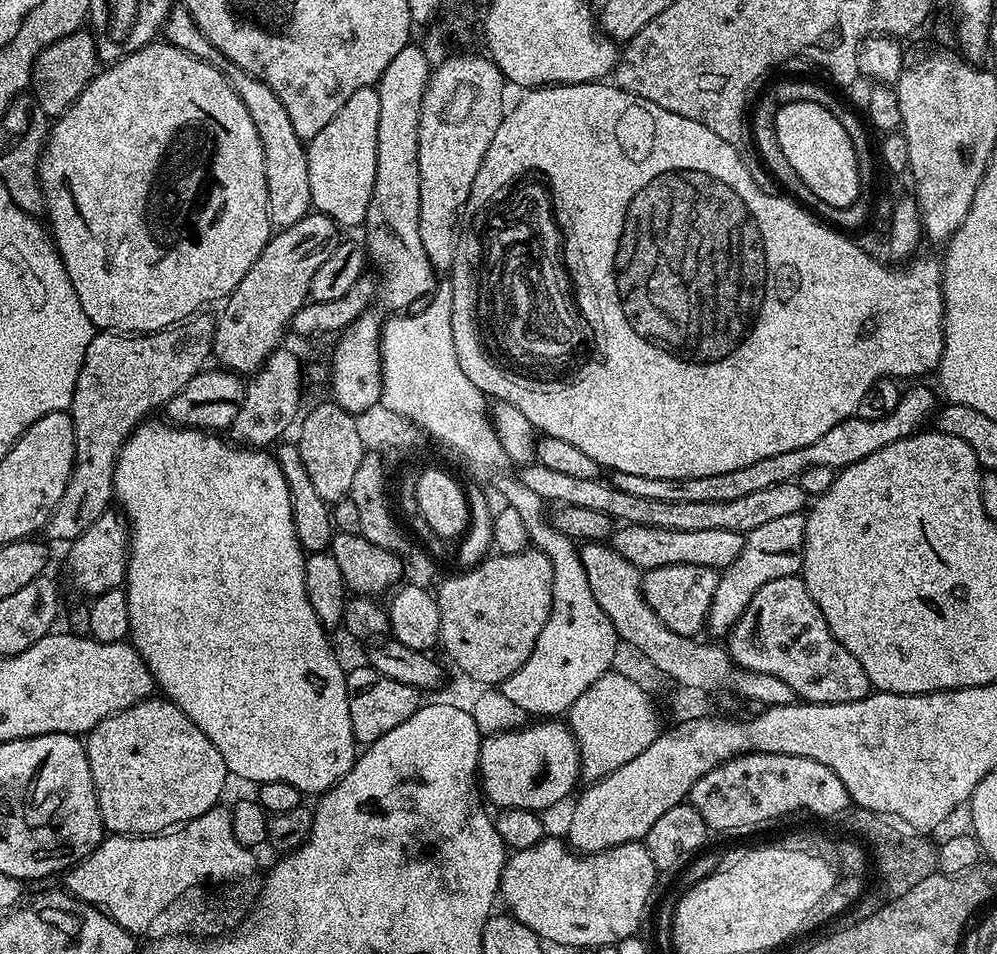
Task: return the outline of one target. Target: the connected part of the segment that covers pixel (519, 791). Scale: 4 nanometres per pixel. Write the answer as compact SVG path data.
M540 718L508 732L485 735L480 741L478 784L486 800L488 795L487 803L496 804L497 809L521 808L547 813L547 808L562 803L568 795L571 797L581 780L580 751L563 719Z

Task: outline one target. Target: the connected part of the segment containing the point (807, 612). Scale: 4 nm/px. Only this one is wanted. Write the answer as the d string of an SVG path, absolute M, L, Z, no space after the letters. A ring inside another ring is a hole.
M800 576L774 578L774 582L766 582L762 590L750 598L750 606L746 606L742 618L738 618L732 627L726 647L736 667L782 678L782 682L786 682L801 701L810 704L841 704L858 702L870 695L866 670L862 670L854 654L850 654L850 650L846 650L846 646L834 638L826 618L822 618L822 610L818 610L818 602L810 598L810 590L806 590Z

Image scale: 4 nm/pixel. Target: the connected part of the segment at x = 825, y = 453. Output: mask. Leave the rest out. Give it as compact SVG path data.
M916 382L913 388L905 387L900 393L898 406L886 418L862 418L851 416L849 420L838 422L838 426L830 426L818 442L810 442L810 446L802 446L798 450L786 450L786 454L778 454L774 458L762 458L762 462L750 462L750 466L742 466L739 470L726 470L726 474L710 474L706 478L646 478L638 474L622 474L612 472L610 483L626 494L638 494L638 498L662 498L662 502L731 502L733 498L742 498L746 494L754 494L754 490L766 490L766 486L778 486L795 481L810 467L826 466L839 470L854 462L862 462L862 458L870 458L874 450L882 450L882 446L890 446L890 442L898 442L911 436L925 427L924 424L933 419L938 411L937 393Z

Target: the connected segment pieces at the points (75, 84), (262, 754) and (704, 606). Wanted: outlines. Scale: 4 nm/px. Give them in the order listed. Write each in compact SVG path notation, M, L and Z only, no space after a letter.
M88 30L71 32L69 36L58 38L53 44L46 46L36 56L32 67L30 94L36 99L38 106L42 106L42 110L49 118L59 118L75 102L78 94L86 90L86 86L97 71L95 36Z
M149 418L145 420L144 423L140 424L128 435L128 439L125 440L122 450L116 459L114 482L112 483L115 503L117 505L120 503L118 505L119 511L128 525L128 572L124 576L122 587L126 594L126 602L130 606L130 643L135 648L136 653L142 658L142 662L146 662L146 666L152 675L153 685L159 691L161 688L164 691L161 693L171 700L173 704L177 704L182 710L182 714L186 714L186 718L190 718L190 722L194 722L194 726L198 726L198 730L202 730L202 734L206 734L206 738L210 738L210 742L214 742L218 754L222 754L222 762L226 762L229 773L235 779L237 776L240 780L249 780L252 786L259 786L266 782L290 782L290 786L294 786L302 794L308 794L308 792L316 792L315 794L329 792L354 766L358 755L358 745L354 738L354 730L350 726L350 693L348 690L346 668L343 668L336 661L336 656L332 653L332 644L328 641L329 633L324 625L318 622L318 614L314 614L314 606L310 606L310 602L306 598L306 570L304 569L306 553L304 547L298 542L296 531L294 530L294 514L292 513L292 503L290 502L290 490L286 486L286 474L282 474L276 457L271 451L237 446L227 439L224 441L223 435L205 432L199 428L173 426L163 419L161 419L162 421L156 419Z
M674 564L661 568L650 568L643 573L640 588L644 591L646 602L650 602L650 610L662 618L674 634L682 634L693 638L705 631L708 622L710 604L714 602L714 592L718 590L720 572L706 566L690 566Z

